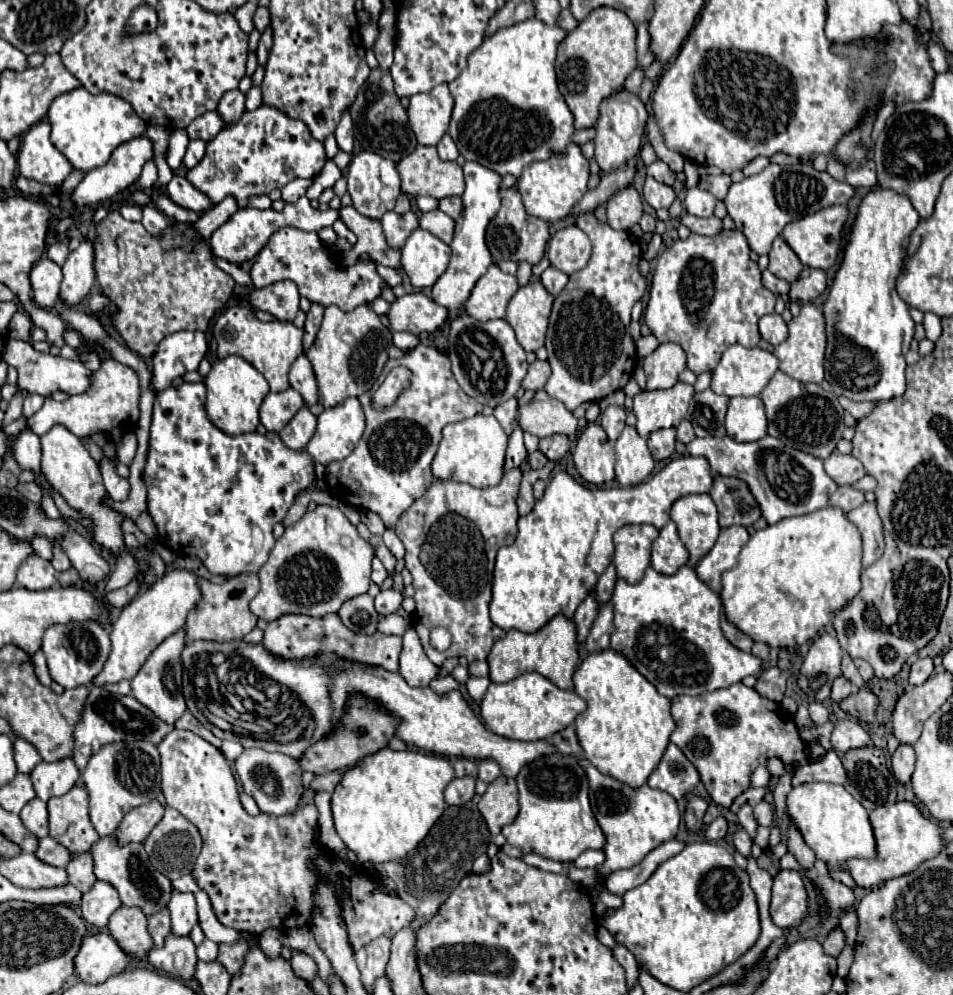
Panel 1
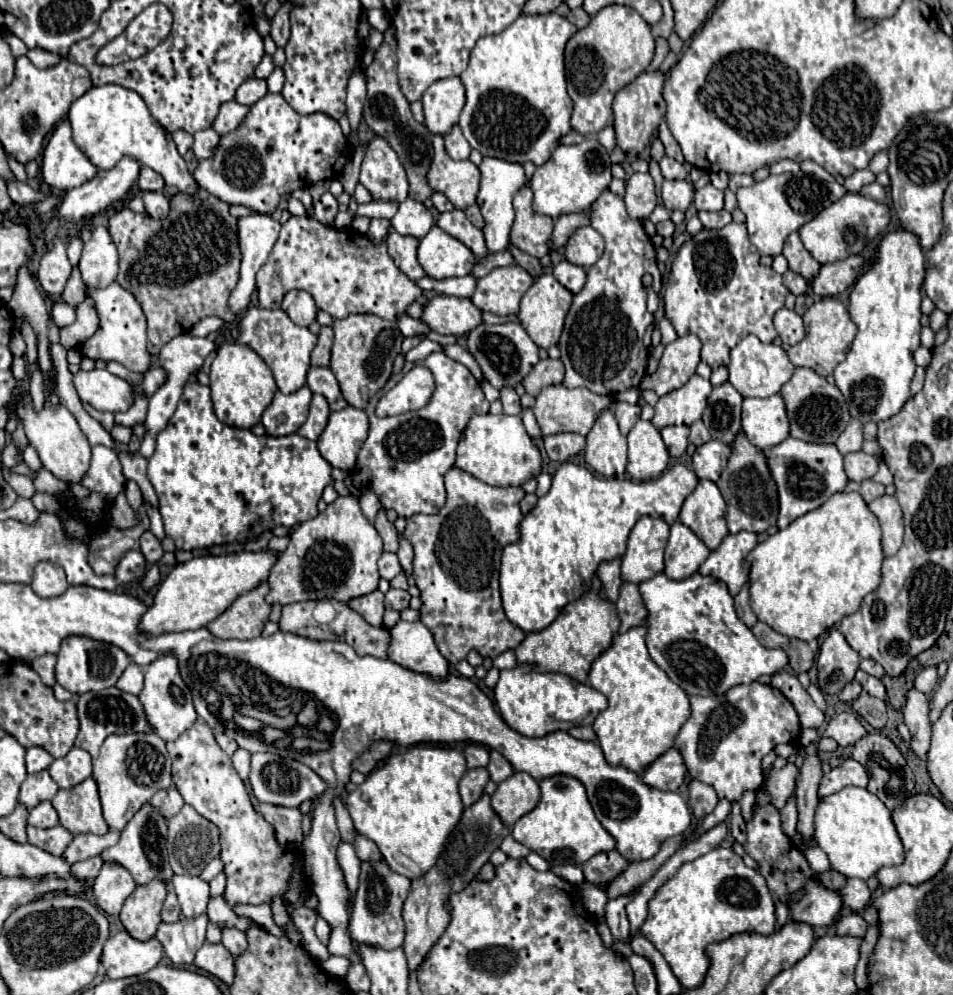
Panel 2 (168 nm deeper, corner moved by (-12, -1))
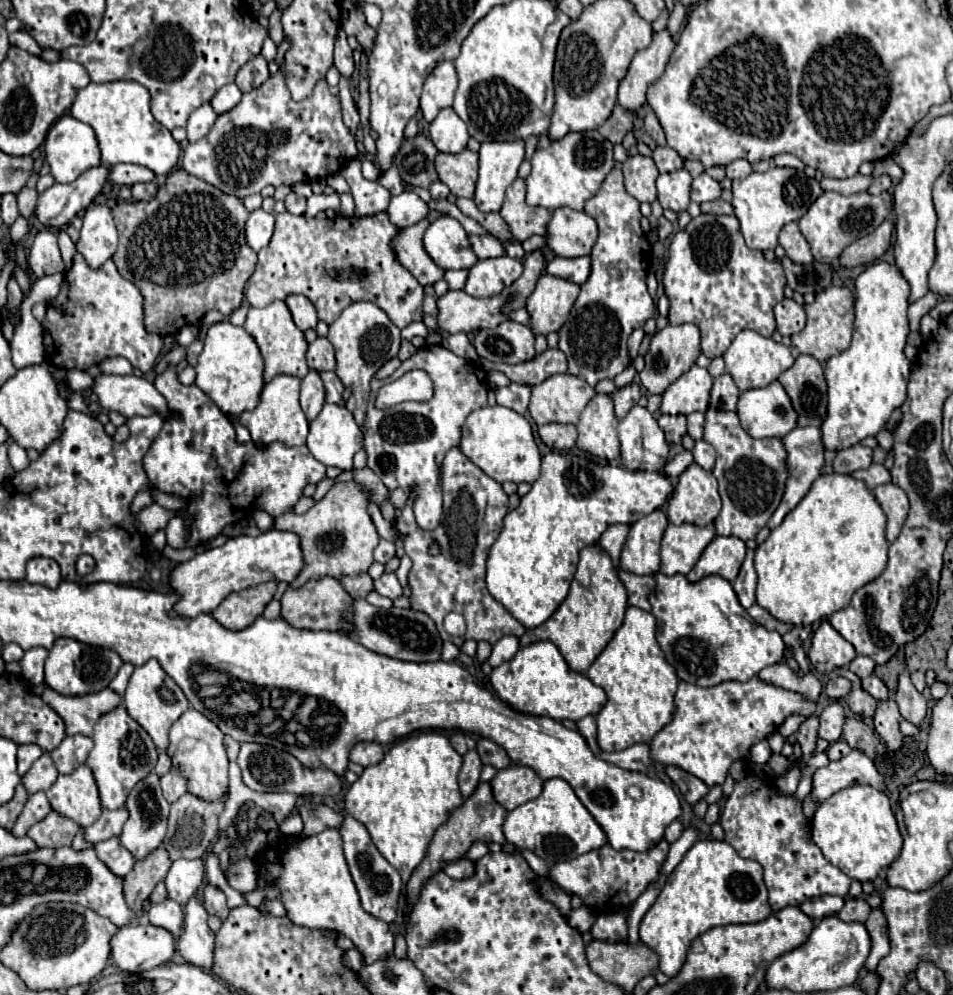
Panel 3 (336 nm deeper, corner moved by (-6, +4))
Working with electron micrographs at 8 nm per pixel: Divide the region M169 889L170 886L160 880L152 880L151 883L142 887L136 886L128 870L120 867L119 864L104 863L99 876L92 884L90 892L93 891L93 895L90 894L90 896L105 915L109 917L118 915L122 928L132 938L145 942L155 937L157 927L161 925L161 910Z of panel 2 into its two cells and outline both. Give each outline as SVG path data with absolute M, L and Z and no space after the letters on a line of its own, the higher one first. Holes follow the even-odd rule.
M104 863L99 876L95 878L90 892L93 891L94 903L105 915L119 915L125 900L134 892L136 884L131 873L119 864Z
M152 880L151 883L136 886L131 896L124 902L118 918L132 938L145 942L155 937L157 927L161 925L161 910L170 886Z

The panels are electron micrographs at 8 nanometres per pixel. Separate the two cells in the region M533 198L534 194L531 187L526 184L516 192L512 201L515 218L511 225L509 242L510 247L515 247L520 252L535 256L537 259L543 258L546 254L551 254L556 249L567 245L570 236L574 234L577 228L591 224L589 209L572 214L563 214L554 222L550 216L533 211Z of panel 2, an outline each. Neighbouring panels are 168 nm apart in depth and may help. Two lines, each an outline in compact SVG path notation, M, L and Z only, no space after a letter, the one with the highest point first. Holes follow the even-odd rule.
M523 185L514 195L512 206L515 218L510 230L510 247L535 258L551 254L551 235L555 222L550 216L541 215L532 208L534 194L531 187Z
M589 209L559 216L558 220L555 222L553 235L551 235L552 252L567 245L570 236L574 234L577 228L590 226L590 224L591 216Z

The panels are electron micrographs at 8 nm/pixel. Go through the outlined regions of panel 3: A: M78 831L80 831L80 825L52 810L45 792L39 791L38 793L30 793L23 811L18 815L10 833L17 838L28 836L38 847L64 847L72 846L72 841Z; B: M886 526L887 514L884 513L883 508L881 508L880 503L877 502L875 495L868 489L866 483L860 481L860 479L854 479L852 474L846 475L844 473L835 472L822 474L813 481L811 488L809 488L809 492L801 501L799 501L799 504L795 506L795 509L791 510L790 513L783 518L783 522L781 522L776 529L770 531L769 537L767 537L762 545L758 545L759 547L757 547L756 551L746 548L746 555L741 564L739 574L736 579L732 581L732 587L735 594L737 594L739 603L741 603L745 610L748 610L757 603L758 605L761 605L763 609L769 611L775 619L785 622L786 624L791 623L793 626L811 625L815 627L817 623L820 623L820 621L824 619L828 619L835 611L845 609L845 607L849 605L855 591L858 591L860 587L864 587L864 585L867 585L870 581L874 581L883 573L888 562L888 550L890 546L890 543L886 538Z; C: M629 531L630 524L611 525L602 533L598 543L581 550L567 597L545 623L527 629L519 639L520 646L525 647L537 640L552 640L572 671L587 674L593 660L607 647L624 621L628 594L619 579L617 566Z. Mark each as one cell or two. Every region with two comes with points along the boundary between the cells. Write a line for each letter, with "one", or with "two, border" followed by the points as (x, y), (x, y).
A: two, border (51, 809), (43, 818), (35, 822), (27, 830), (26, 835)
B: two, border (756, 551), (753, 555), (753, 565), (757, 576), (755, 587), (756, 602)
C: two, border (599, 542), (599, 546), (616, 567)

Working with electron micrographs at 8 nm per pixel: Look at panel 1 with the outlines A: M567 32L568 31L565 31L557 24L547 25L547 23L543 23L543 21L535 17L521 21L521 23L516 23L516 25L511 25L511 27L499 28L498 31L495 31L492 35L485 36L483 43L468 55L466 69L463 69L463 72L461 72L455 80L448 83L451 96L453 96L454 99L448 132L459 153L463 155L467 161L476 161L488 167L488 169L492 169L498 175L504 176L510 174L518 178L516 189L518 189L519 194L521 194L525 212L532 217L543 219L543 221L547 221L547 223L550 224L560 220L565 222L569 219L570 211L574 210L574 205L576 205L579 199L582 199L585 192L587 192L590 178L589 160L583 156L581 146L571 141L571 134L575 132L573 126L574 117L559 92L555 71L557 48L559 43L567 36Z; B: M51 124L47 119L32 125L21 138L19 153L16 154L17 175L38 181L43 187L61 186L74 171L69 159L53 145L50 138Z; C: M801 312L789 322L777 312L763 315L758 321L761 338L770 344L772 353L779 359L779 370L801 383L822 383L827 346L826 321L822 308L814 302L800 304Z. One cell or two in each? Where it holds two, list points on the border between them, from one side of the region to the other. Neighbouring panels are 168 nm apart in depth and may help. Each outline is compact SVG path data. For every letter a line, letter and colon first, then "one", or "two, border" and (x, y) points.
A: two, border (571, 141), (561, 153), (556, 153), (543, 160), (531, 162), (520, 173), (518, 178)
B: one
C: two, border (788, 322), (786, 338), (772, 348)

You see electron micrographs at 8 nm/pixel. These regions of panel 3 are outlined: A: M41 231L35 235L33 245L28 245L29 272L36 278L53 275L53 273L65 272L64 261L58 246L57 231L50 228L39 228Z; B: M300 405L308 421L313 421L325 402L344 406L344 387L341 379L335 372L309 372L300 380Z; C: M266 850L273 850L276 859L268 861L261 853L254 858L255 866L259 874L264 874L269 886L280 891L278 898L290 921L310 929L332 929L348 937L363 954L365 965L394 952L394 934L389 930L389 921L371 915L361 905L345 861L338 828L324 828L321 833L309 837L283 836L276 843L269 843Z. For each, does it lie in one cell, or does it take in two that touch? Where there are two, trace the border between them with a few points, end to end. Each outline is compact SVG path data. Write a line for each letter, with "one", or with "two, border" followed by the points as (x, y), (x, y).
A: one
B: two, border (320, 372), (324, 399), (326, 401)
C: one

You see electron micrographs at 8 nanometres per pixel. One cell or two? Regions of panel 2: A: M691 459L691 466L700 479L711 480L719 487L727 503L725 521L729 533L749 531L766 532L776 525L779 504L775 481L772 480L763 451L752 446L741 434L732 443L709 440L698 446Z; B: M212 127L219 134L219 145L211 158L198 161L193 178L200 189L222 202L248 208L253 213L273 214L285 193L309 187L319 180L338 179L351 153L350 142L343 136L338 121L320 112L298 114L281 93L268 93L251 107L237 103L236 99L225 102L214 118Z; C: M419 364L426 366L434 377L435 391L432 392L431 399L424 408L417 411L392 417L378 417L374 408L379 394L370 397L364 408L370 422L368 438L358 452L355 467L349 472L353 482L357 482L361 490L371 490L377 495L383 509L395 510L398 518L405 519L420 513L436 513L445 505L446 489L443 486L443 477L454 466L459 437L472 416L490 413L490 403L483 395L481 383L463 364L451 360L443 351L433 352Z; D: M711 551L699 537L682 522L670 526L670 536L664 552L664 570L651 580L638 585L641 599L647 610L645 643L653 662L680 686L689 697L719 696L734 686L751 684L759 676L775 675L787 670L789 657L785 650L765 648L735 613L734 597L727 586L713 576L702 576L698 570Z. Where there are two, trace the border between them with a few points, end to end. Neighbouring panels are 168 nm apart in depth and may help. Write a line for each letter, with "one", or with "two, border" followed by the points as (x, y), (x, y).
A: two, border (730, 443), (732, 452), (716, 483)
B: two, border (250, 107), (242, 121), (234, 129), (220, 137)
C: one
D: two, border (697, 571), (683, 579), (673, 579), (662, 572)

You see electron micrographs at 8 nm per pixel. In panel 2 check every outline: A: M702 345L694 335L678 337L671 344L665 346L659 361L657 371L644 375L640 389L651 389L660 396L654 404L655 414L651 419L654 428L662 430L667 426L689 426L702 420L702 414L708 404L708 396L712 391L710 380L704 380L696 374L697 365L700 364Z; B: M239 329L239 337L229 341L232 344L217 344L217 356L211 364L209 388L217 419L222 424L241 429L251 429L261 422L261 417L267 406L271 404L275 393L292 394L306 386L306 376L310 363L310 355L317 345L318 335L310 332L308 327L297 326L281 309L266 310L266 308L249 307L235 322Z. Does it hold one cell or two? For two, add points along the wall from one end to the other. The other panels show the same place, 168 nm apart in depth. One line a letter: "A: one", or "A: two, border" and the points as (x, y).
A: two, border (695, 374), (683, 385), (660, 396)
B: two, border (235, 340), (248, 345), (264, 361), (272, 374), (278, 390)

